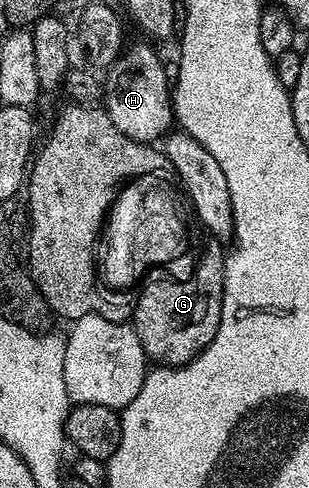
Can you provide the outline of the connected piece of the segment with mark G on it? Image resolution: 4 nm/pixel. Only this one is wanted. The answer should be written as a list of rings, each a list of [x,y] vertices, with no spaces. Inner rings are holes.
[[[214,238],[208,241],[199,256],[199,265],[192,270],[188,280],[148,279],[138,289],[139,301],[135,304],[135,312],[133,308],[133,327],[141,338],[141,346],[148,361],[156,365],[188,364],[193,357],[205,350],[205,346],[209,346],[209,342],[213,342],[217,334],[223,301],[225,248]]]

